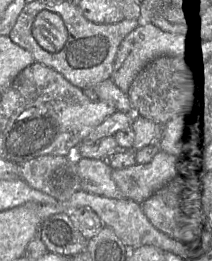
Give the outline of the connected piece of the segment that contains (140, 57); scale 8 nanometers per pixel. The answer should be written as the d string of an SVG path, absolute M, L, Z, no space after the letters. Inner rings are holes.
M140 23L119 45L113 63L111 80L121 91L127 93L138 73L153 59L166 55L185 60L190 53L196 52L190 52L186 40L165 32L151 23Z

